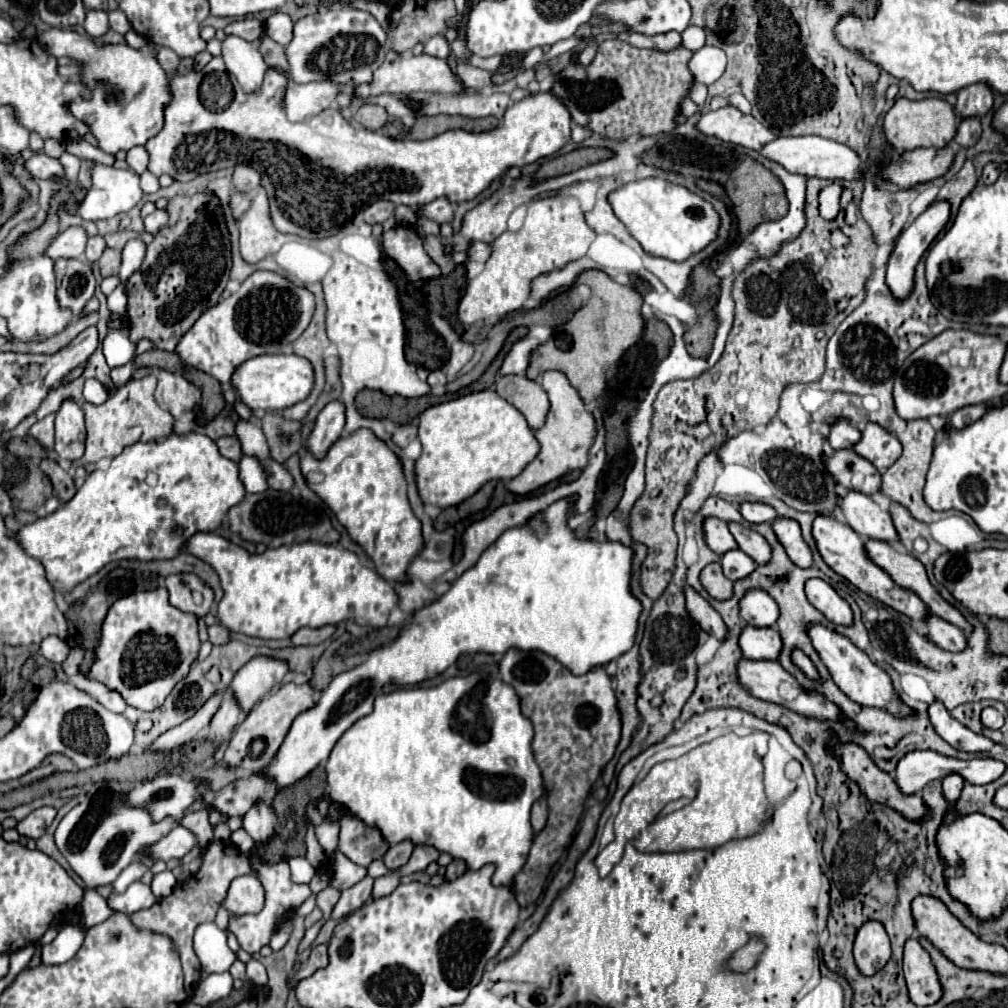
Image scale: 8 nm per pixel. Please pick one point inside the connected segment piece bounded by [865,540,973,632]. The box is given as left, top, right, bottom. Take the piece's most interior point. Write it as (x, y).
(906, 570)

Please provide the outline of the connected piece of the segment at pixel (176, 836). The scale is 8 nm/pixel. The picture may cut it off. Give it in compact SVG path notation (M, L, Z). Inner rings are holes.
M177 826L161 842L157 842L153 846L145 846L143 852L145 852L145 856L151 856L155 860L159 860L159 858L169 860L169 858L183 858L193 848L199 848L197 836L191 830L187 830L185 826Z

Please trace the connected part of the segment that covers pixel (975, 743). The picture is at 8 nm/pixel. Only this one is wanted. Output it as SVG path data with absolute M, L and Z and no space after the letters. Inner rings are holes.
M933 702L929 706L929 716L931 716L931 724L937 730L937 734L961 752L971 752L971 754L989 752L995 746L995 742L989 740L987 736L975 734L967 726L959 724L941 702Z

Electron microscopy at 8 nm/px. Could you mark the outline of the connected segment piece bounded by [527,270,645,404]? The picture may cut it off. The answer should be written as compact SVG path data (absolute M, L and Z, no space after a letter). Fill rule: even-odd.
M589 270L589 274L583 274L581 282L593 290L591 300L583 308L579 308L575 316L565 326L561 326L547 344L535 350L531 366L527 370L527 378L537 380L537 376L545 370L559 370L569 378L571 386L587 404L607 392L609 366L617 364L621 356L641 340L645 332L645 318L641 316L643 298L635 288L621 286L607 274L597 270ZM599 322L603 322L601 328L597 326Z

